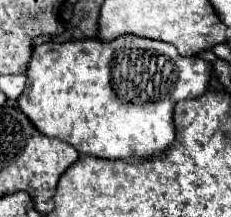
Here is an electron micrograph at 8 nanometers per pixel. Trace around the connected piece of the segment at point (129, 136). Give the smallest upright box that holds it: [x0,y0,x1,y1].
[18,35,210,159]

